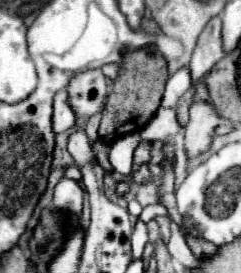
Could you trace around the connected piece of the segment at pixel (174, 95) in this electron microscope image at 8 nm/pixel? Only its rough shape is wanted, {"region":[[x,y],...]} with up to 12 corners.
{"region":[[189,67],[177,69],[165,87],[161,105],[175,107],[191,87]]}

